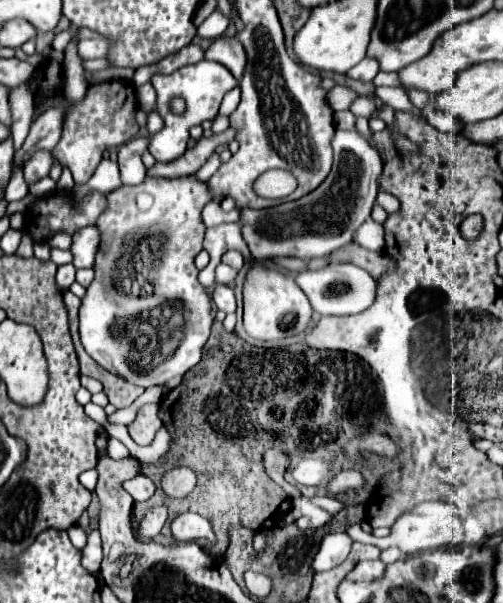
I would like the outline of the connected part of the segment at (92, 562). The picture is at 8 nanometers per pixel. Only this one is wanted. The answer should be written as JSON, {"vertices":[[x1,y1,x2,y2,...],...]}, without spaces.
{"vertices":[[98,531,88,535,88,543,80,553,82,553,82,559,80,559,82,567,88,569,92,575,98,575,100,561,102,561,102,545,100,545,100,533]]}

